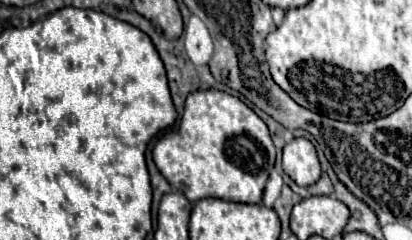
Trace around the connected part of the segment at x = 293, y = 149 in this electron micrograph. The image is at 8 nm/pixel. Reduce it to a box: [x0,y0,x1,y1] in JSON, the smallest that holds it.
[282,137,322,187]

